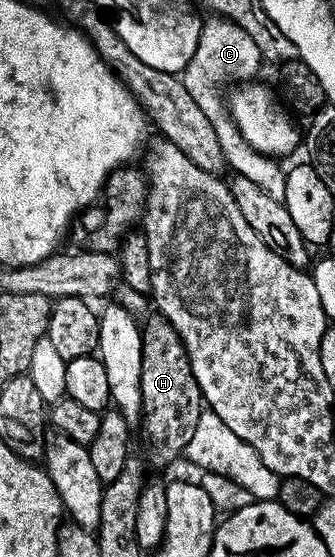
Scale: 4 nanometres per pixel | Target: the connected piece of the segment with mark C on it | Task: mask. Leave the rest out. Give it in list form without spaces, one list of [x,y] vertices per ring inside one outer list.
[[[207,18],[203,20],[203,29],[201,38],[197,42],[197,50],[193,50],[193,58],[189,62],[189,66],[183,69],[181,79],[185,90],[189,90],[189,94],[193,94],[193,102],[197,102],[197,106],[201,106],[201,114],[205,114],[205,118],[209,118],[213,130],[216,131],[217,141],[224,151],[226,163],[231,168],[235,167],[234,171],[238,175],[249,178],[257,186],[261,186],[261,190],[273,194],[273,198],[282,200],[285,194],[285,172],[282,167],[279,169],[280,161],[263,156],[257,150],[253,150],[249,146],[249,142],[245,142],[245,138],[239,133],[239,127],[231,119],[224,97],[223,100],[219,97],[223,92],[223,84],[229,83],[230,80],[247,82],[258,77],[255,75],[259,72],[259,64],[263,63],[264,58],[257,50],[257,42],[253,42],[253,38],[249,38],[249,34],[245,34],[245,30],[241,30],[241,26],[237,26],[231,20]]]

